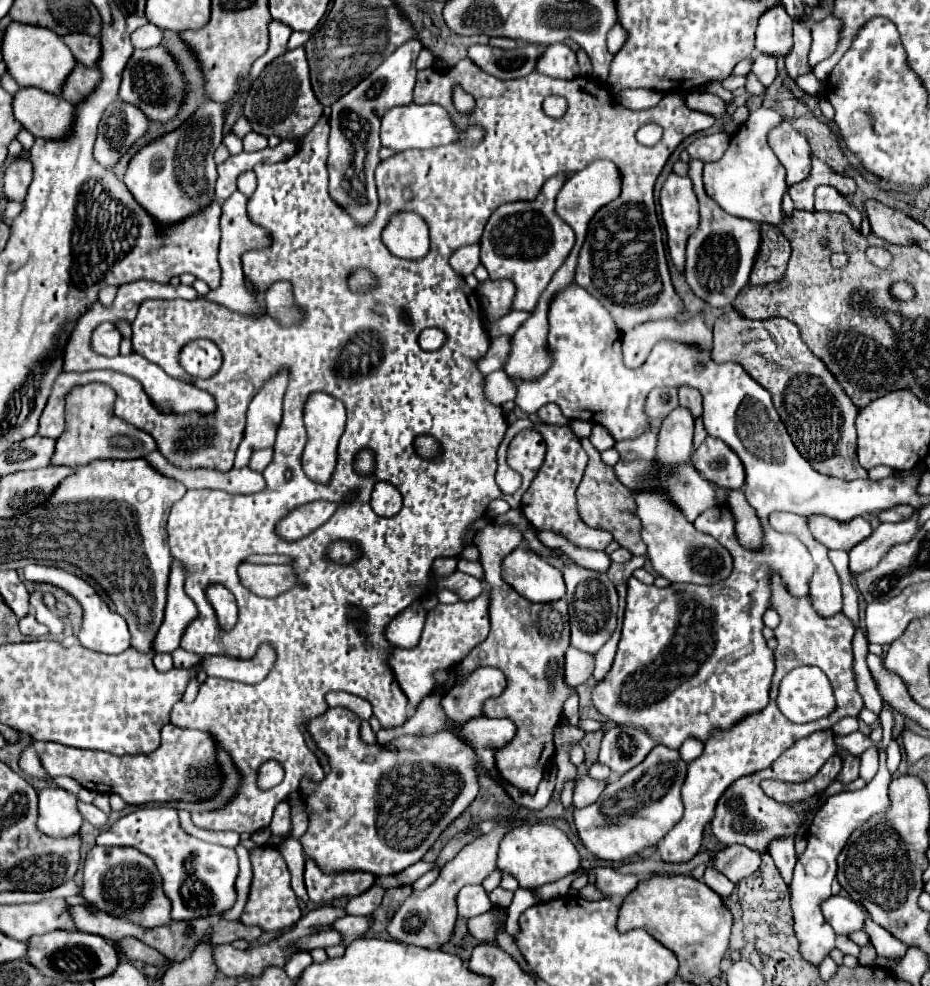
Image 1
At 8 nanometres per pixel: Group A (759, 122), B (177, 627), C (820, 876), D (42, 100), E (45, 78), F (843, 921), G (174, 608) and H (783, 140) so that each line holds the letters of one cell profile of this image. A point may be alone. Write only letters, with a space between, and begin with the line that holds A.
A
B G
C
D
E
F
H

